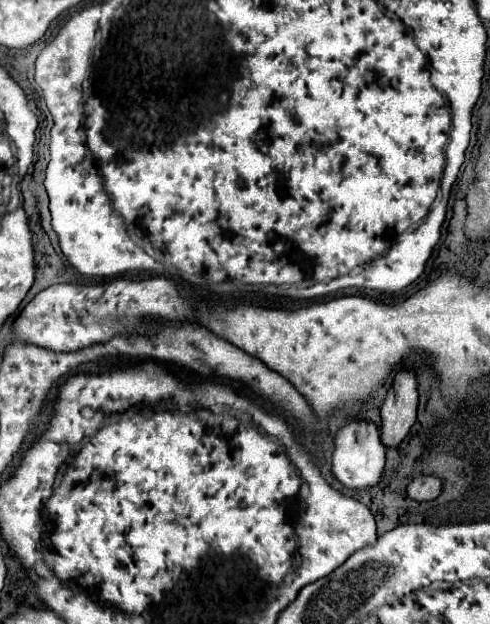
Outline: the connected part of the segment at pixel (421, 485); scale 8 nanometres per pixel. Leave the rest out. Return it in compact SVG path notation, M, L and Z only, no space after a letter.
M421 475L411 481L407 493L415 501L433 501L439 497L439 479L431 475Z

